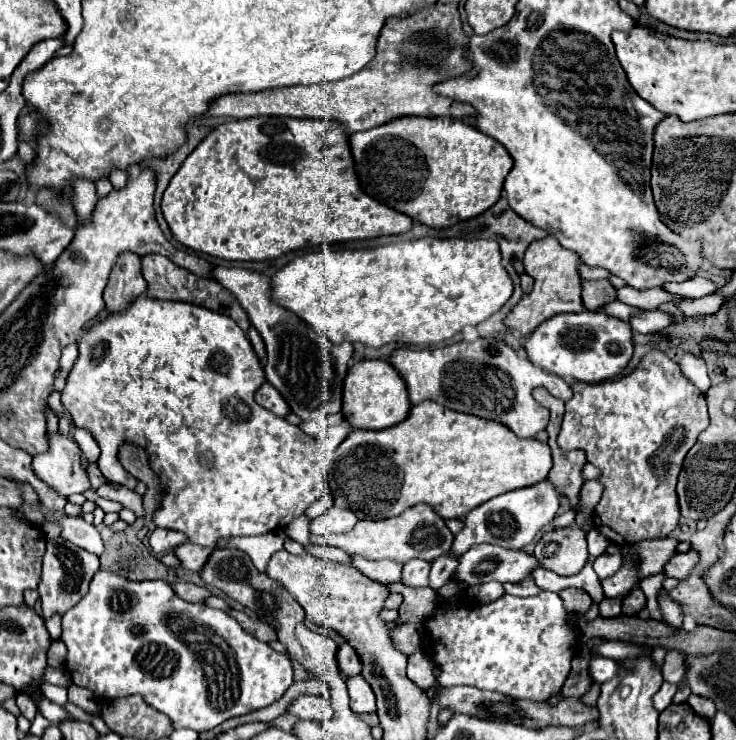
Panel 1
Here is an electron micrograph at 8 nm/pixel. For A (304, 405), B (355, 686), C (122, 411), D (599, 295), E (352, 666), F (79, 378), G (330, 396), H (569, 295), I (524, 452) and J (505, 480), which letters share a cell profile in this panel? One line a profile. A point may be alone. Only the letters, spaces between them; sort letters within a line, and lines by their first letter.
A G
B
C F
D
E
H
I J

